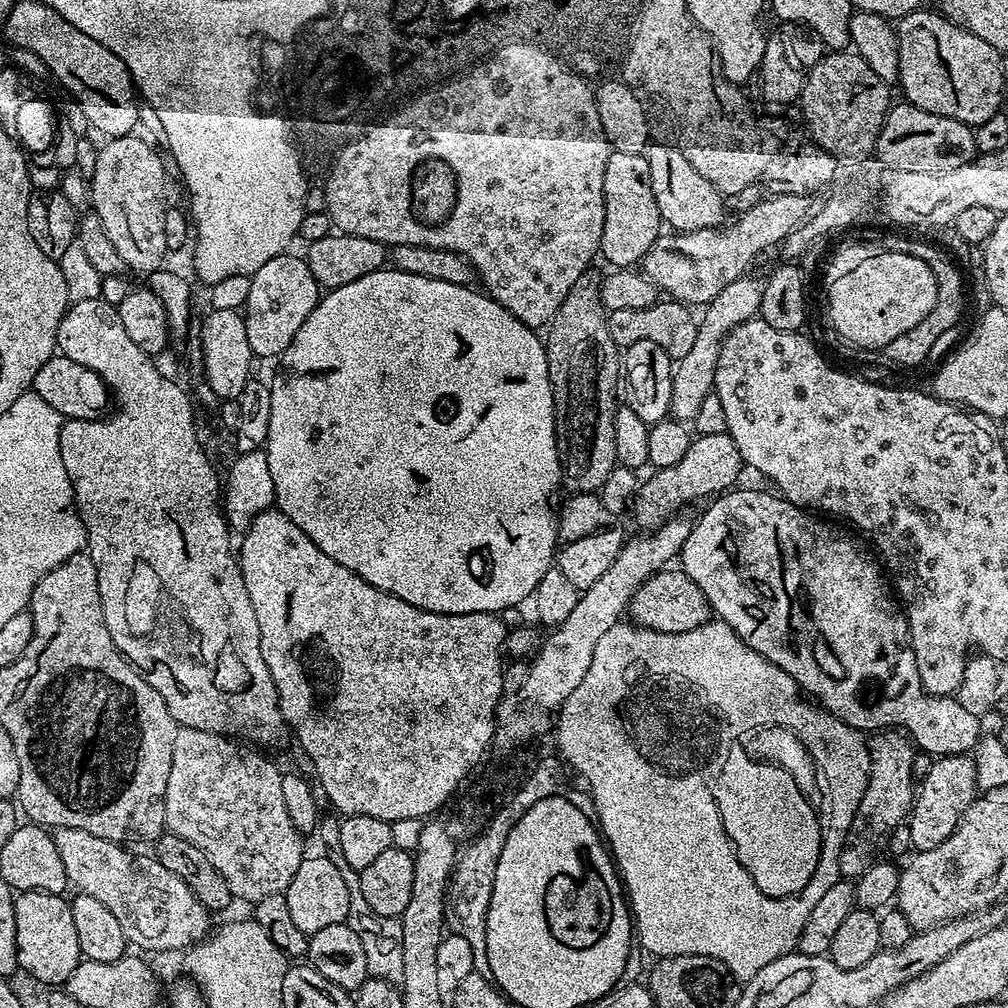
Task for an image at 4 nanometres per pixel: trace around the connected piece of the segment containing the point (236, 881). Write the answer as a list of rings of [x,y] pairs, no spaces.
[[[180,728],[174,738],[174,754],[170,758],[170,782],[166,782],[166,794],[164,795],[165,829],[173,836],[186,838],[186,842],[194,842],[194,846],[198,846],[198,850],[202,850],[202,854],[206,854],[206,858],[210,858],[214,870],[218,870],[218,874],[222,874],[222,878],[226,878],[226,886],[230,886],[233,897],[237,901],[249,900],[249,902],[255,902],[266,898],[266,894],[287,892],[290,886],[290,878],[294,878],[294,870],[298,870],[298,866],[303,862],[306,855],[306,849],[304,849],[305,837],[294,826],[294,822],[290,822],[290,814],[286,814],[286,801],[282,799],[281,769],[276,769],[275,762],[267,760],[260,752],[263,751],[257,750],[247,743],[237,742],[228,736],[219,736],[206,730]]]

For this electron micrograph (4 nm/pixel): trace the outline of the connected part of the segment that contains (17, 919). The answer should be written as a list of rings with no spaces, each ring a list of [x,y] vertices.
[[[21,892],[12,901],[14,906],[14,930],[16,931],[16,962],[19,971],[33,976],[40,984],[63,986],[74,974],[82,959],[78,946],[78,929],[74,927],[71,903],[59,892]]]

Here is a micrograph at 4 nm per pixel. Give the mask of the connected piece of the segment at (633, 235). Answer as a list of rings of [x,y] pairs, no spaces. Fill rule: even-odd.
[[[609,151],[602,190],[606,222],[602,230],[599,255],[605,256],[616,270],[639,265],[662,232],[658,202],[654,202],[654,190],[650,190],[650,166],[644,155]]]

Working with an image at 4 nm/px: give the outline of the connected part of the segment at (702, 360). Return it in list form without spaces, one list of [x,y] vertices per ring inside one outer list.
[[[745,274],[726,286],[718,297],[711,300],[699,317],[693,348],[686,357],[675,363],[672,374],[670,414],[677,420],[691,422],[702,406],[703,399],[715,389],[717,362],[721,354],[721,343],[737,326],[750,319],[755,319],[760,311],[763,281]]]

